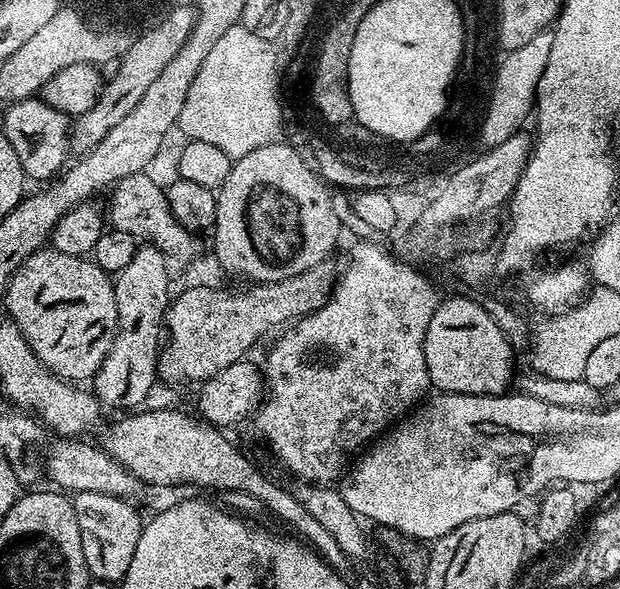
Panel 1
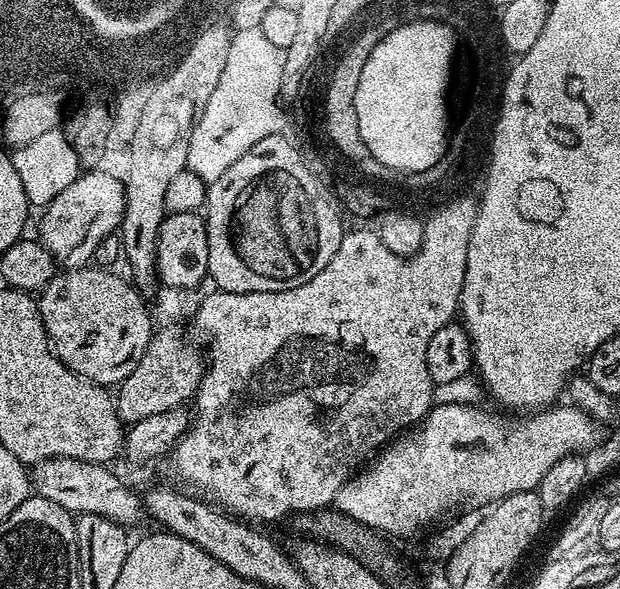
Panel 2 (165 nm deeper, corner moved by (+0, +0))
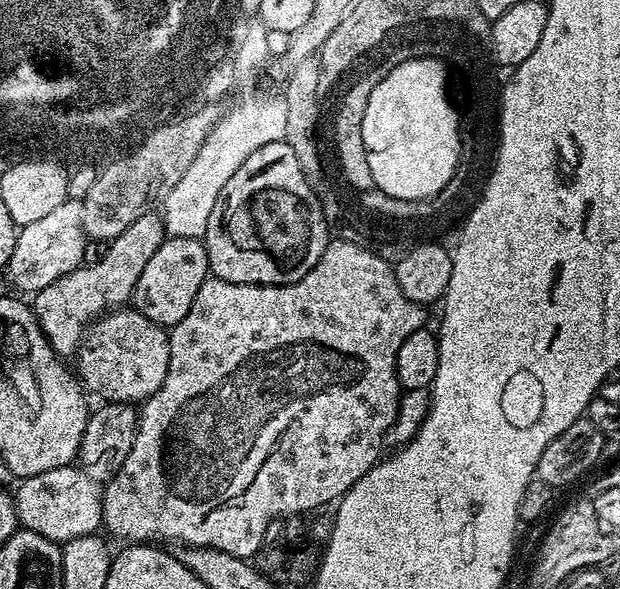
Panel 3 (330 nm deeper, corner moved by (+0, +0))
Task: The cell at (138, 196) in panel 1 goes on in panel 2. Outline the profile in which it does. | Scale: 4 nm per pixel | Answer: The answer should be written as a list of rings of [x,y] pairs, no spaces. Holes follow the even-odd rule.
[[[81,171],[80,176],[58,198],[43,209],[38,239],[61,269],[85,267],[95,257],[98,242],[113,235],[124,216],[124,184],[114,174]]]

